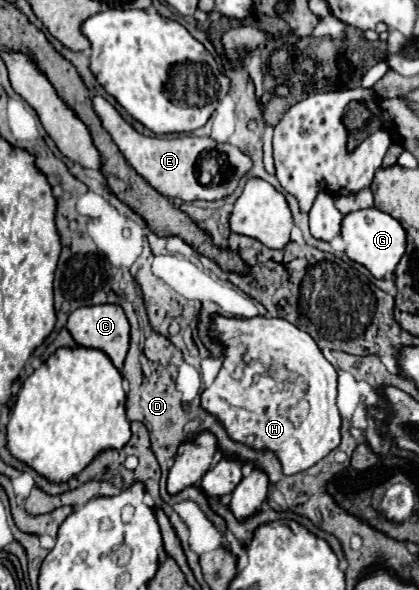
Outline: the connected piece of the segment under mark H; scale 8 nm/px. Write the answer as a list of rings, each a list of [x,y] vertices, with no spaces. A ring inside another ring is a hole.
[[[212,315],[208,335],[220,341],[224,363],[214,383],[200,393],[200,407],[224,425],[232,441],[256,451],[274,453],[284,475],[294,475],[316,465],[340,445],[342,419],[336,405],[338,375],[306,331],[286,319]],[[278,371],[282,371],[282,375],[278,375]],[[288,375],[302,375],[308,383],[308,407],[298,407],[298,397],[292,395],[290,389],[292,379],[286,379]]]

